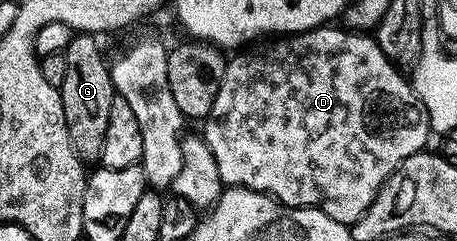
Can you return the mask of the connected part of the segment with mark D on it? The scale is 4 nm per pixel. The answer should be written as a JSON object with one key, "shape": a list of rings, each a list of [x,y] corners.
{"shape":[[[338,25],[317,27],[289,37],[278,37],[267,42],[270,43],[267,47],[255,46],[253,49],[235,54],[238,56],[234,60],[231,58],[226,64],[226,72],[216,93],[211,113],[204,120],[206,126],[204,138],[208,149],[212,149],[212,157],[216,157],[216,169],[220,169],[220,177],[226,187],[247,187],[271,195],[285,207],[318,207],[324,213],[328,213],[332,221],[349,225],[364,217],[372,201],[376,201],[376,193],[380,193],[380,189],[386,184],[391,173],[408,157],[423,150],[427,146],[426,142],[432,138],[432,132],[430,114],[424,109],[420,97],[414,92],[413,82],[407,76],[405,79],[402,76],[405,74],[382,52],[377,38],[370,33],[334,26]]]}

